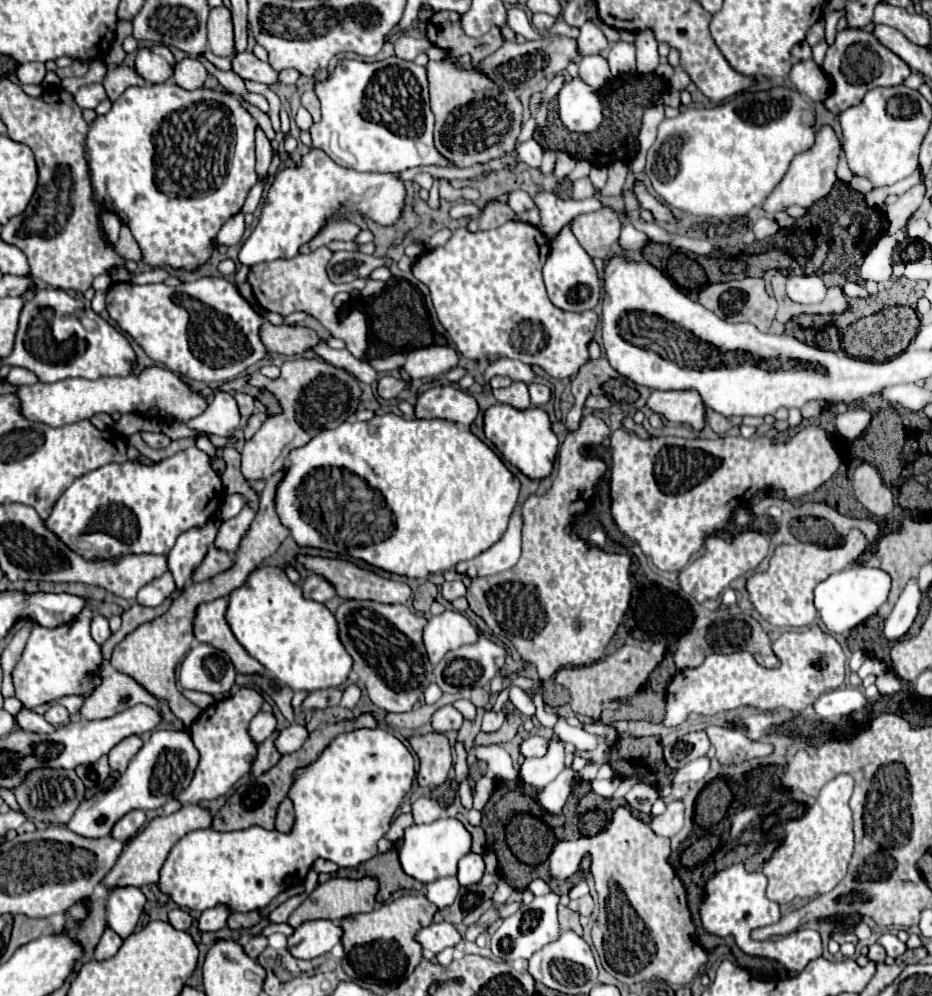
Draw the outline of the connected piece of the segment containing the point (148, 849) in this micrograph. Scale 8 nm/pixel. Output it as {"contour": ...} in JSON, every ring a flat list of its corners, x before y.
{"contour":[[185,804,175,814,153,818,135,838,131,838,131,842,125,846,121,858,117,860,117,864,105,876,103,882,109,888,113,888,113,886,137,886,137,888,141,888,145,884,159,882,159,872,161,872,161,868,165,864,165,858,167,858,169,850,173,848,173,844,177,840,181,840,191,830,211,828,211,822,213,822,213,814,207,808,199,806,199,804]]}

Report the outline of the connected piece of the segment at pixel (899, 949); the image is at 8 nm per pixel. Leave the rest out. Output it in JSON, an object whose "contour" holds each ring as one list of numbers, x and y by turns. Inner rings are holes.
{"contour":[[881,934,879,938,881,938,881,946,887,950,887,956,897,958,897,956,901,956,901,954,907,950,907,946,905,946,905,944,895,936,895,934,889,934,889,936],[885,940,891,940,891,942,887,942,887,944,885,944]]}

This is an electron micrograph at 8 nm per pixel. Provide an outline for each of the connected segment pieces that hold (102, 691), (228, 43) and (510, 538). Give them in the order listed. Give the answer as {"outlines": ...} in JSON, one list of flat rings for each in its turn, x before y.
{"outlines":[[[113,672,103,678,101,684,83,700,81,716,87,720,101,720,115,716,135,704,157,706,157,698,151,696,141,684,123,672]],[[225,6,211,8,209,14,209,50,217,56,233,56,233,22,231,22,231,10]],[[515,508,505,534,491,548,487,548,473,560,459,562,457,572,475,578,475,576,491,576,513,568,521,554,521,526,523,526,523,516,521,510]]]}

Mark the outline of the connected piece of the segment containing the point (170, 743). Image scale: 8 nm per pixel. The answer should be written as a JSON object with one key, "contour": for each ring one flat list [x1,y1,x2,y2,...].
{"contour":[[155,730,143,748,131,758,127,770,119,776,113,788,83,800,65,826,85,838,109,836,113,824,129,810,157,810,177,798,177,794,181,794,181,790,185,790,193,780,197,762,199,754,187,730]]}

